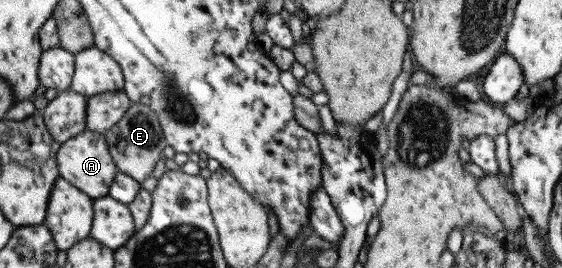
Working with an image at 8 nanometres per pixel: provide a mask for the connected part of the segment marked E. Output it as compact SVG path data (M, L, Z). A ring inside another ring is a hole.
M132 102L125 115L110 130L103 133L110 155L114 160L117 171L132 177L138 183L152 176L152 172L158 161L164 158L162 150L167 142L160 126L157 114L145 104Z

